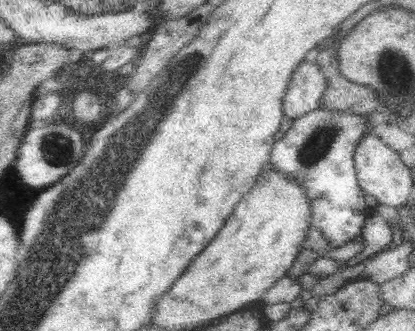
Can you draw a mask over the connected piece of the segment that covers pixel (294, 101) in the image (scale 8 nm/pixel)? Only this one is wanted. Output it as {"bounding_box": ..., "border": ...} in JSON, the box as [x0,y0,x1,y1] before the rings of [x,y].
{"bounding_box":[283,60,328,120],"border":[[[304,60],[291,75],[283,95],[283,116],[296,120],[319,108],[319,101],[327,86],[328,75],[318,64]]]}

